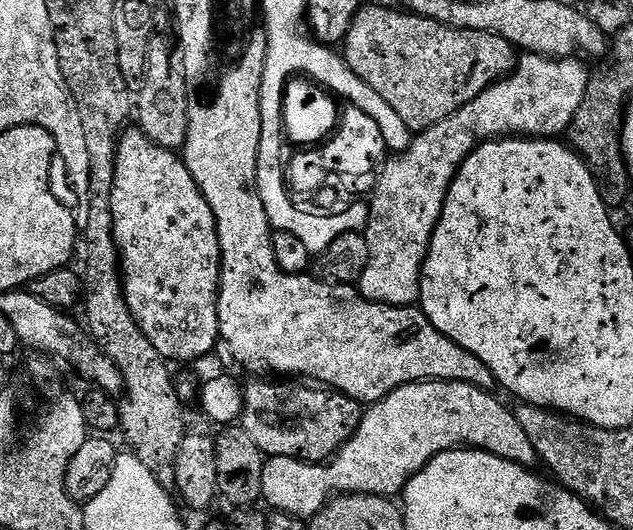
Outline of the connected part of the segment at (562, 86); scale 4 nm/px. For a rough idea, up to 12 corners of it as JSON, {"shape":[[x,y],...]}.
{"shape":[[523,54],[377,176],[357,291],[411,306],[449,186],[500,138],[559,138],[579,58]]}

